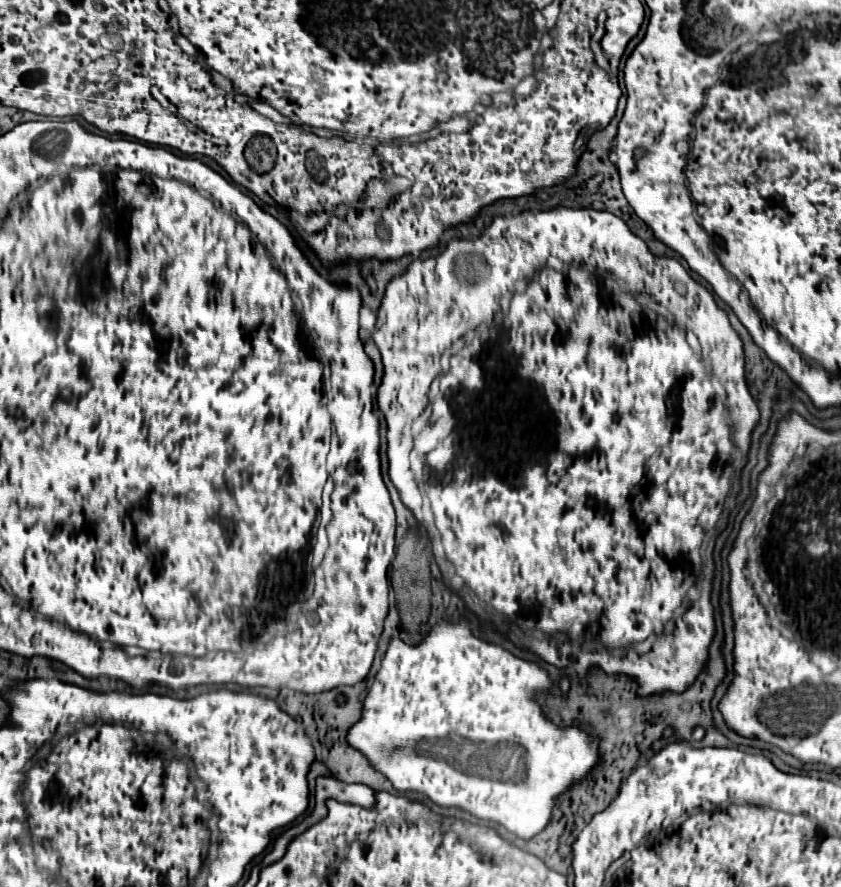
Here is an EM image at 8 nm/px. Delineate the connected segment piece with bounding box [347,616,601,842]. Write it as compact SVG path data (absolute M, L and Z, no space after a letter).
M449 616L447 620L441 620L437 622L425 636L419 644L407 644L397 636L391 638L389 646L387 646L387 654L383 656L381 662L391 662L389 666L387 664L381 664L379 666L379 672L377 676L373 678L373 682L369 684L369 690L363 698L363 708L361 708L361 720L357 724L353 724L349 730L347 730L347 742L359 750L367 760L369 764L373 766L373 770L381 772L397 792L419 792L419 794L425 794L429 800L433 800L437 806L443 806L443 808L459 808L459 810L465 810L469 812L471 816L475 818L481 818L481 820L491 820L491 822L497 822L501 824L507 832L515 834L517 838L521 840L531 840L535 834L539 834L551 820L551 814L553 814L553 808L555 808L555 802L559 798L559 794L563 794L565 790L573 788L577 782L583 782L599 764L601 764L601 754L599 754L599 744L601 744L601 738L593 738L591 734L585 734L585 730L581 728L569 728L569 726L557 726L545 712L543 708L539 706L539 698L545 696L553 686L555 682L549 678L549 672L545 668L541 668L539 662L533 662L533 660L523 660L523 658L517 658L513 656L509 650L505 650L503 646L499 644L491 644L491 642L485 642L477 636L473 636L471 632L471 622L465 618L465 616L459 616L459 618L453 618Z

